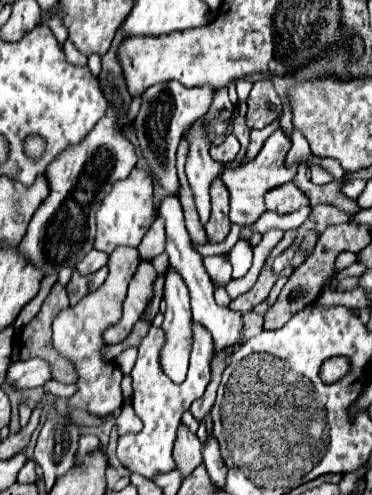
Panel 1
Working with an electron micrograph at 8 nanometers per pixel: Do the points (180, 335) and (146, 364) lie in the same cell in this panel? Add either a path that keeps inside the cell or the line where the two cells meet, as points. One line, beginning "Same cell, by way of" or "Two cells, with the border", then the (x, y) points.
Two cells, with the border (161, 327), (164, 329), (165, 342), (163, 348), (160, 350), (160, 366), (163, 366), (163, 371), (166, 373), (166, 376), (169, 376), (172, 379)

